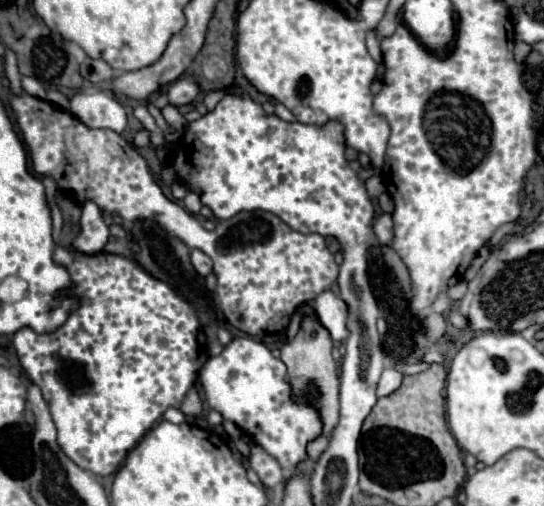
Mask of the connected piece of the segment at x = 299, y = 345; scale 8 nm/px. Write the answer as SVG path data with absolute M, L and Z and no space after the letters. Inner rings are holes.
M306 302L306 306L300 308L302 312L302 330L298 330L298 334L294 336L294 340L290 340L288 344L282 346L282 362L288 366L288 378L290 384L294 388L296 396L302 396L306 392L306 386L312 382L318 386L320 390L320 398L316 400L316 406L322 414L322 422L324 422L324 432L320 438L316 438L314 442L308 444L308 456L312 460L316 460L328 446L328 436L332 432L332 428L338 424L338 374L336 374L336 362L332 358L332 338L330 332L318 322L318 318L314 318L314 308L310 302Z

